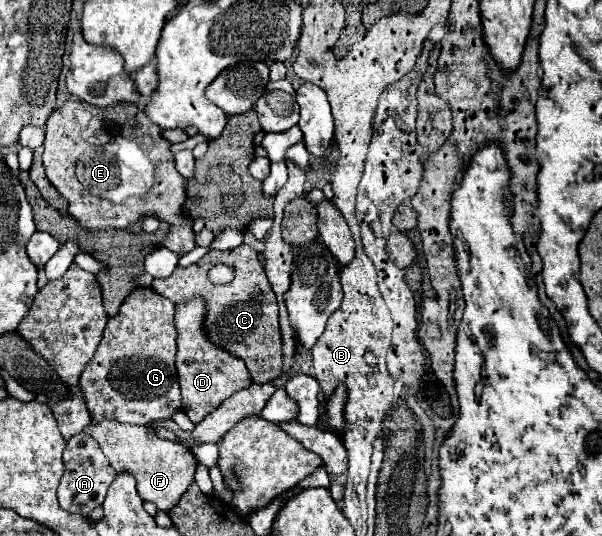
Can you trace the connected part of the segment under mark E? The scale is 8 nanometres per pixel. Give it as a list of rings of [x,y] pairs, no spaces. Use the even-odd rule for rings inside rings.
[[[68,100],[62,108],[48,116],[44,128],[44,168],[48,180],[68,200],[68,214],[86,230],[126,228],[145,216],[158,216],[172,224],[170,234],[162,245],[178,256],[188,254],[194,248],[194,232],[190,220],[182,214],[184,202],[184,178],[174,168],[170,144],[162,138],[160,128],[146,118],[146,114],[134,104],[114,104],[110,108],[94,108],[92,104]]]

